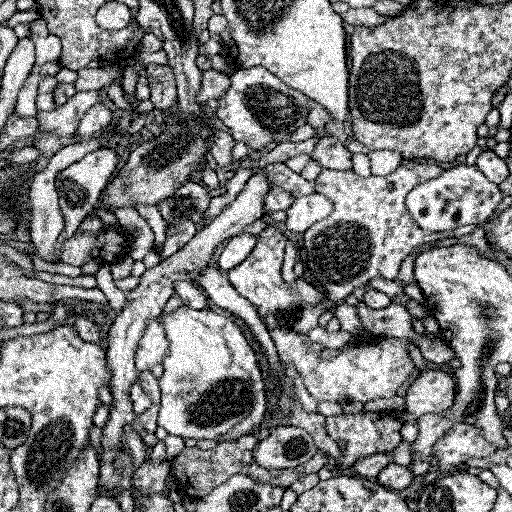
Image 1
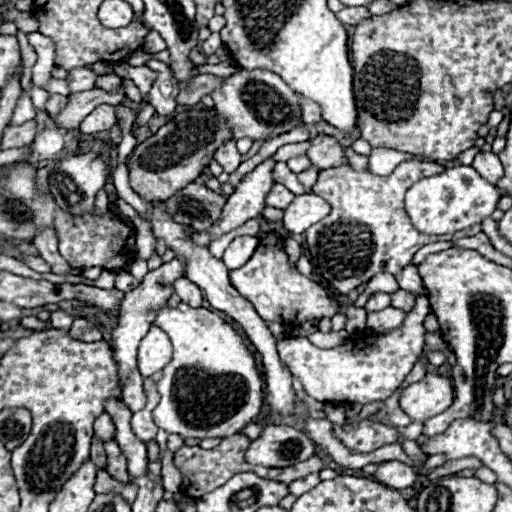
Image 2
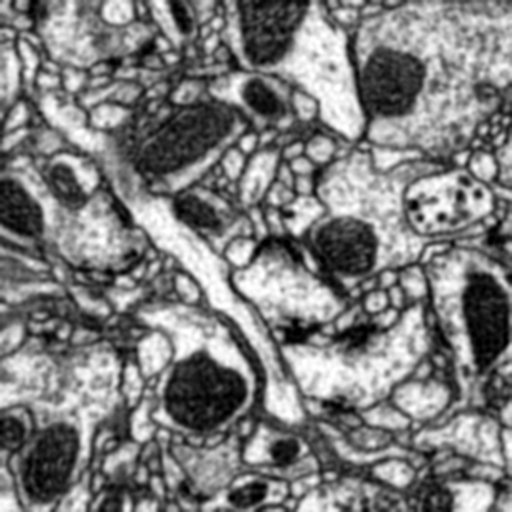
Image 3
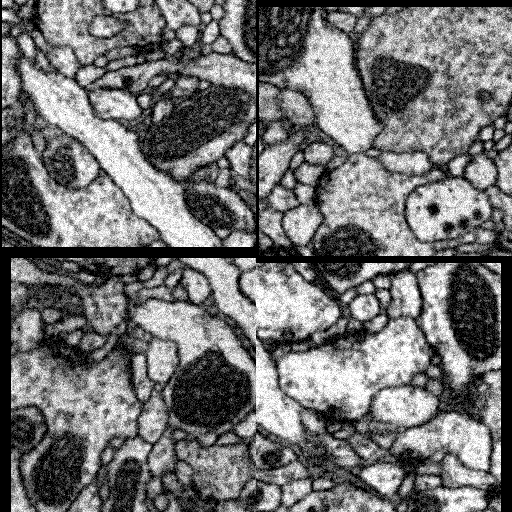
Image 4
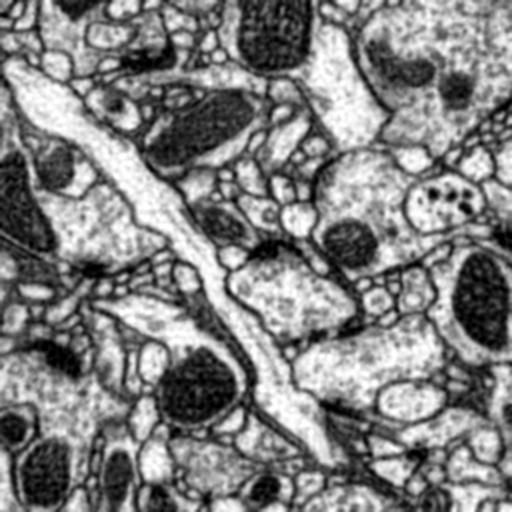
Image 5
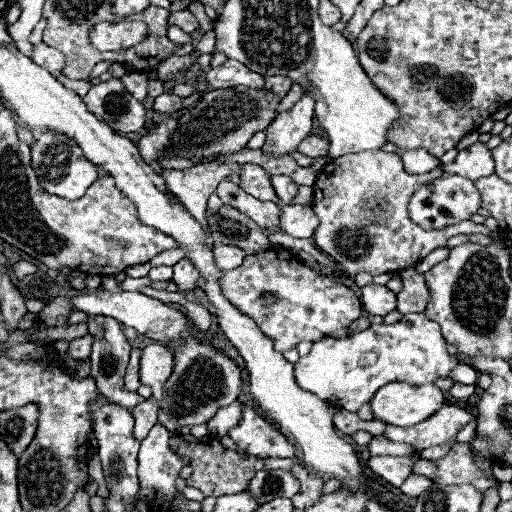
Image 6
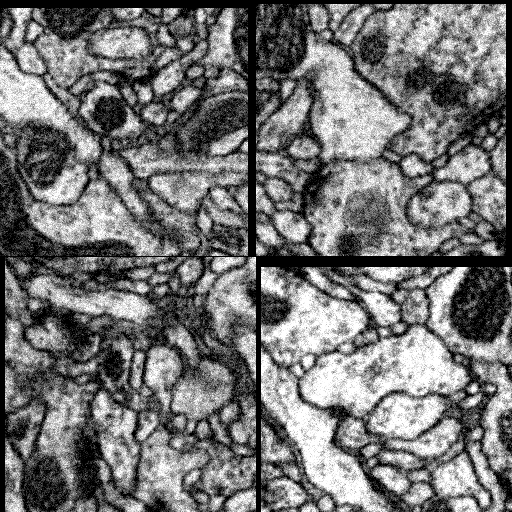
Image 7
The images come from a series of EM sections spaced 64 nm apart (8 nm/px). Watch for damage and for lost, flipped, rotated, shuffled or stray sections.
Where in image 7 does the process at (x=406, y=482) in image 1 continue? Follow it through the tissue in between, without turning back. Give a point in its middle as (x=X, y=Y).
(x=395, y=480)

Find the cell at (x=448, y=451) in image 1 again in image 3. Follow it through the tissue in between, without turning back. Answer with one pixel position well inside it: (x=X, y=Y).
(x=473, y=435)

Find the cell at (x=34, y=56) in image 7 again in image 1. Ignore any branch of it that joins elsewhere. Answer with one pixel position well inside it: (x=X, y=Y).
(x=89, y=79)

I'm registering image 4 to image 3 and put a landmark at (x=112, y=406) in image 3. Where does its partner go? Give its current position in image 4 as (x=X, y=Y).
(x=122, y=407)

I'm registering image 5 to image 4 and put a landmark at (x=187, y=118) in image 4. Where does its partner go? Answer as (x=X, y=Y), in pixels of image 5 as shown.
(x=186, y=128)

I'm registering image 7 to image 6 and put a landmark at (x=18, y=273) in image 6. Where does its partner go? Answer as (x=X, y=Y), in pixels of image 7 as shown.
(x=22, y=274)

